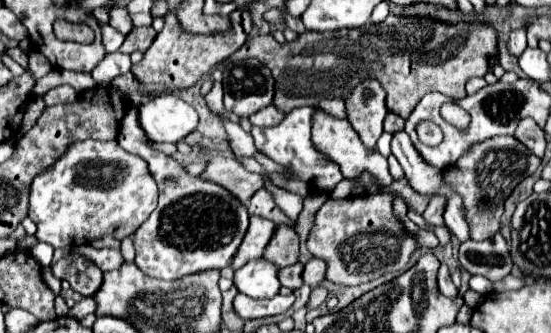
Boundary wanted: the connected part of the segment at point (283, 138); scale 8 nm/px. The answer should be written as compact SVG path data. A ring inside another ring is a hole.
M304 106L293 109L288 113L281 123L274 126L273 129L259 129L251 127L251 135L255 139L255 145L261 153L265 153L269 159L275 163L287 167L293 171L297 179L307 181L311 187L323 187L323 189L333 189L341 179L341 171L335 163L325 159L311 143L311 121L313 121L313 107Z

